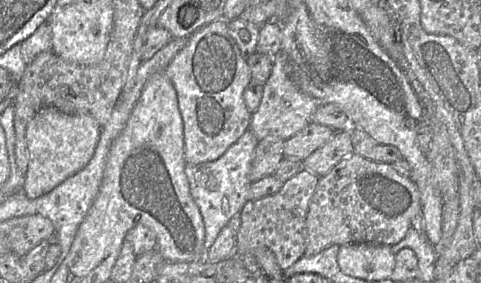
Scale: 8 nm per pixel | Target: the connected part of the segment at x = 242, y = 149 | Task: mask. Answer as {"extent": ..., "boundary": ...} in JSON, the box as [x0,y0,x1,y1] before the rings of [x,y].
{"extent":[185,128,259,262],"boundary":[[[248,128],[245,133],[217,160],[200,164],[185,164],[191,196],[199,208],[205,228],[205,240],[201,258],[197,262],[209,262],[208,251],[221,229],[240,213],[247,201],[252,182],[250,170],[259,140]]]}

